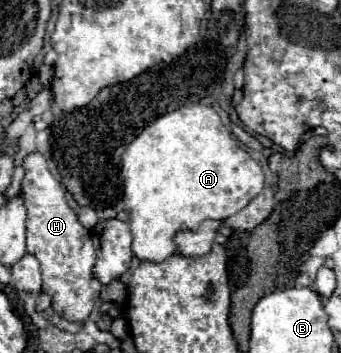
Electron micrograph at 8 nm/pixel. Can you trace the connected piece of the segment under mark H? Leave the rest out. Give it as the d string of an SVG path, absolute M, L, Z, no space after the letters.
M30 154L24 160L26 176L22 180L22 196L28 208L26 220L26 248L40 260L42 292L52 296L52 308L74 322L84 322L98 302L100 282L92 276L96 260L90 232L78 222L78 216L66 202L64 186L50 174L42 154Z

